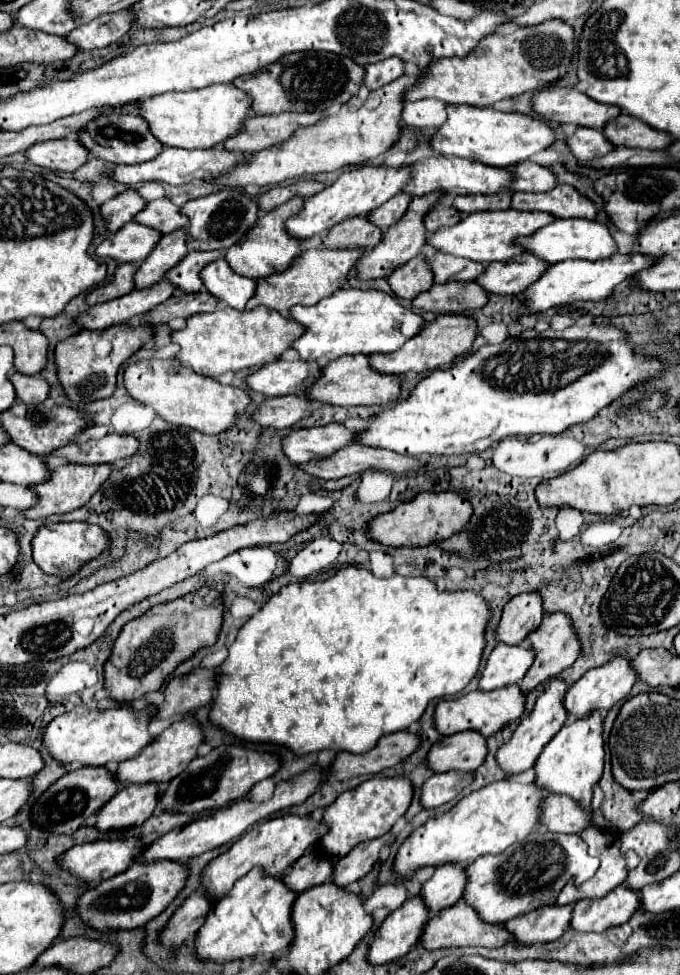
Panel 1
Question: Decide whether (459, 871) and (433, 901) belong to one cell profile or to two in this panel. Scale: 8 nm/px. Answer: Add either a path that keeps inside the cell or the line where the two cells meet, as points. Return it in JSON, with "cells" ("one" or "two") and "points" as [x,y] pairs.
{"cells":"one","points":[[437,887]]}

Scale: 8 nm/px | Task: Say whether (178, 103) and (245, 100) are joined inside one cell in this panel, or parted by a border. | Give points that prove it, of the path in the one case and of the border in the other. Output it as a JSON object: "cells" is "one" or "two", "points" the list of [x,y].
{"cells":"one","points":[[187,107],[240,106]]}

